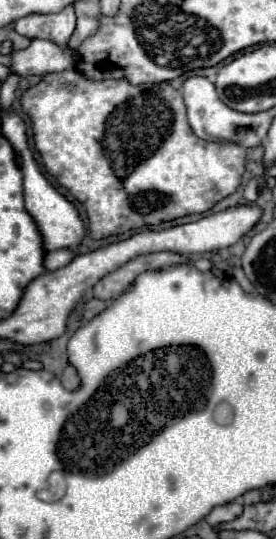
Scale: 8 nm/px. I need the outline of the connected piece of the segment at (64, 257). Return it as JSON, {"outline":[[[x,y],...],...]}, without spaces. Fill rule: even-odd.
{"outline":[[[61,249],[61,251],[51,251],[45,255],[45,271],[55,271],[55,269],[61,269],[65,267],[69,261],[73,259],[73,253],[67,251],[67,249]]]}

